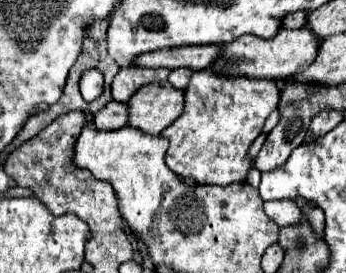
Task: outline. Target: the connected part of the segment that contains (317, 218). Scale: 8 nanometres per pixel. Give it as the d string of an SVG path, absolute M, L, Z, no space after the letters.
M297 198L295 199L295 202L301 209L301 211L306 215L308 218L312 229L317 237L323 238L324 233L324 227L325 227L325 215L322 209L316 207L313 209L313 207L309 206L306 202L306 199L303 198Z

